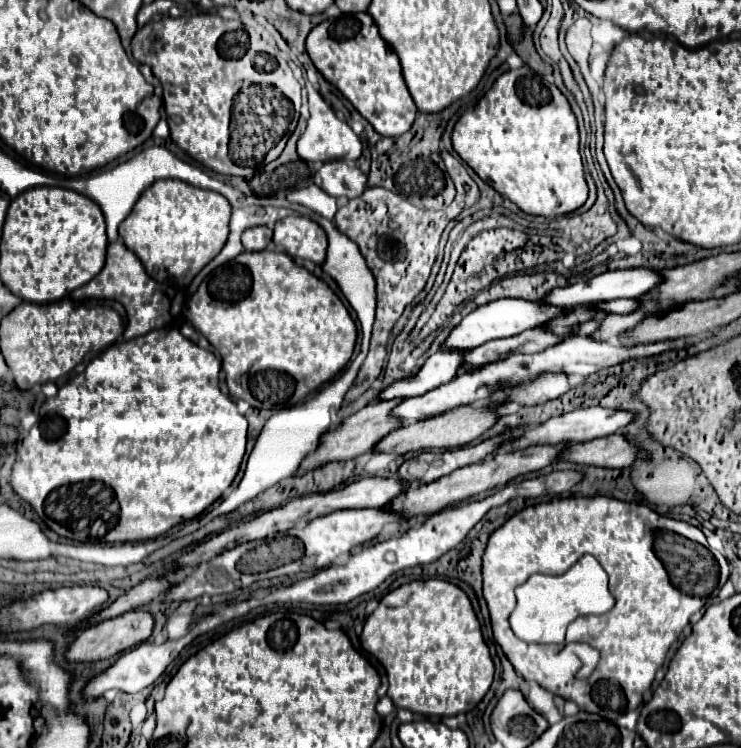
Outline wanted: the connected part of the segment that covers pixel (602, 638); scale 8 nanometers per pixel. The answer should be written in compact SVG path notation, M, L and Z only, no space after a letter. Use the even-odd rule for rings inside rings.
M569 496L527 506L521 512L513 514L501 528L491 534L483 554L483 596L489 606L493 636L513 668L523 674L525 680L537 682L553 694L559 692L561 698L573 700L575 704L579 704L581 710L595 712L607 720L617 720L621 714L641 706L641 696L651 686L657 668L667 656L667 650L677 640L681 630L689 624L689 618L707 604L717 584L719 564L709 552L707 538L701 530L687 522L659 516L639 502L621 502L607 496ZM585 554L595 556L603 570L609 574L609 590L615 598L613 610L609 610L609 614L577 618L567 628L564 645L521 642L509 626L509 614L515 606L513 590L533 574L563 574ZM569 642L585 642L601 654L597 670L593 670L593 674L585 680L577 680L577 672L582 665L578 657L575 654L562 653L562 649Z

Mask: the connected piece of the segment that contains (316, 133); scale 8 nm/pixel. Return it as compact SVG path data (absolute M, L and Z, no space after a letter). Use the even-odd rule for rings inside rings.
M307 86L307 92L309 92L309 110L311 110L311 118L307 122L307 128L305 132L301 134L299 142L297 142L297 154L303 158L303 160L309 160L309 162L315 162L315 160L321 160L321 162L333 162L333 160L357 160L361 156L361 140L357 138L357 134L349 128L347 122L339 120L335 116L335 112L331 110L331 106L321 98L321 94Z

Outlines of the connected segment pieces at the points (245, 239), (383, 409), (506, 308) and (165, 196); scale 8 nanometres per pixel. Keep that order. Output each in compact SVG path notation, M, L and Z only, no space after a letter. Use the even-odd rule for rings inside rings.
M255 226L255 228L245 230L245 234L241 234L241 244L243 244L245 250L259 252L259 250L267 248L267 244L271 242L271 236L273 236L271 228L267 228L267 226Z
M389 400L389 402L371 402L367 404L363 410L359 410L357 414L345 418L343 422L335 424L331 430L325 432L325 438L321 438L321 446L317 446L317 450L313 454L309 454L309 458L305 458L305 462L301 462L301 470L297 470L297 476L303 476L311 470L317 470L329 462L341 462L341 460L351 460L355 456L361 456L365 452L371 452L375 448L375 444L385 438L385 434L389 434L395 428L395 420L391 416L391 410L399 404L399 400Z
M499 298L493 302L487 302L483 306L479 306L477 310L473 310L471 314L467 314L447 336L447 340L441 344L441 350L459 350L459 352L467 352L471 348L477 348L489 340L495 338L509 338L509 336L517 336L527 328L537 328L545 322L549 322L551 318L561 316L565 310L555 308L555 306L547 306L543 302L529 302L523 298Z
M157 180L141 194L131 214L119 226L119 236L125 242L125 246L139 256L147 274L153 280L185 290L191 284L191 280L201 272L201 268L221 252L229 234L229 218L231 218L231 206L221 194L195 188L181 180Z

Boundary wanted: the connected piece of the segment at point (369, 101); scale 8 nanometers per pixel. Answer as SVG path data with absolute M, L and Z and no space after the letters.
M367 12L341 14L321 22L307 36L307 52L325 80L331 82L381 136L395 138L413 126L417 106L405 86L399 58L381 38L377 24Z

